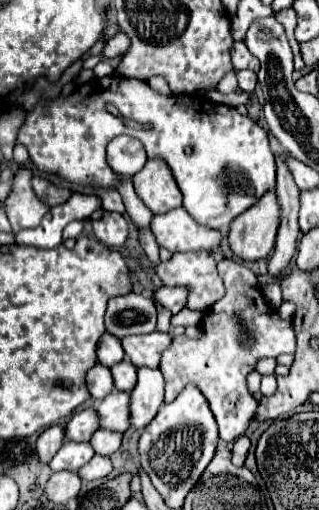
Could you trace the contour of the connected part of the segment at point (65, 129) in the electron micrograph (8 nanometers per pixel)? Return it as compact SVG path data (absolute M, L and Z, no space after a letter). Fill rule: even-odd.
M109 75L103 79L91 79L89 83L77 87L67 97L57 97L53 101L39 101L35 109L27 115L23 127L19 129L17 143L23 143L29 149L29 157L33 165L47 173L57 173L69 181L81 181L83 185L99 183L103 187L115 187L115 173L105 161L105 149L111 139L117 135L129 135L143 143L147 157L161 157L171 167L177 185L183 193L183 207L189 215L211 229L227 229L229 223L257 203L265 191L275 189L275 157L269 149L267 131L261 129L255 121L247 115L239 115L235 107L211 103L207 97L199 95L159 95L157 91L149 89L147 81L141 79L127 79L121 75ZM107 103L117 107L117 115L107 111ZM123 119L131 119L141 125L151 125L149 129L133 129L123 123ZM191 145L193 153L185 155L183 147Z

